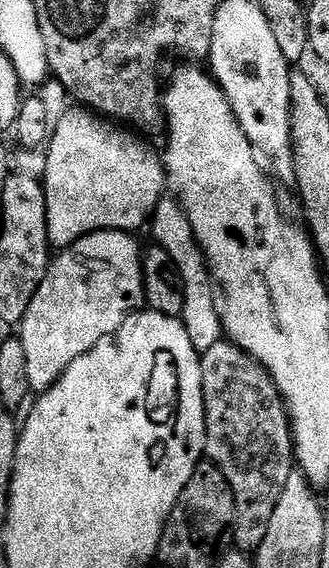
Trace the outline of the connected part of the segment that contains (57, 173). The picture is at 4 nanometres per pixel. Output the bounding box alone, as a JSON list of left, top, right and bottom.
[44,106,167,246]

